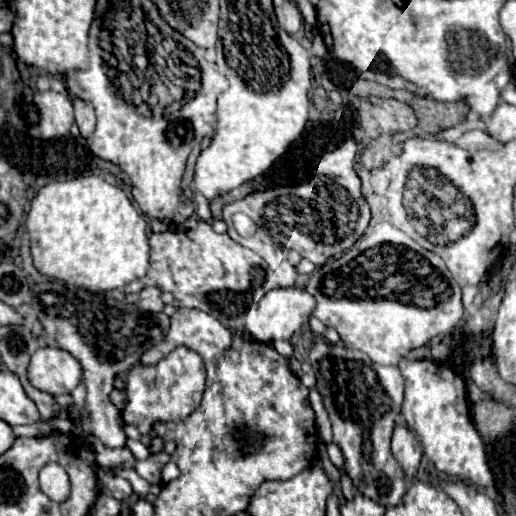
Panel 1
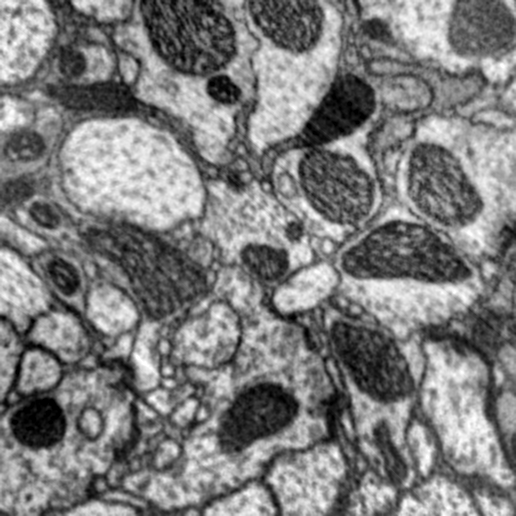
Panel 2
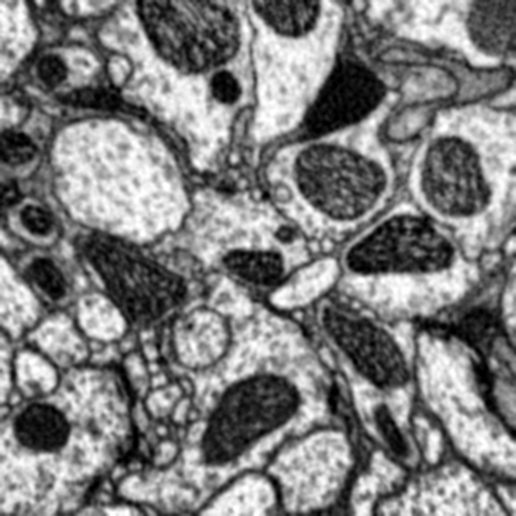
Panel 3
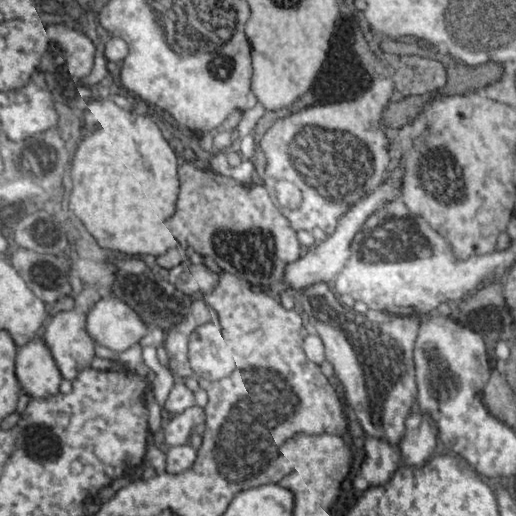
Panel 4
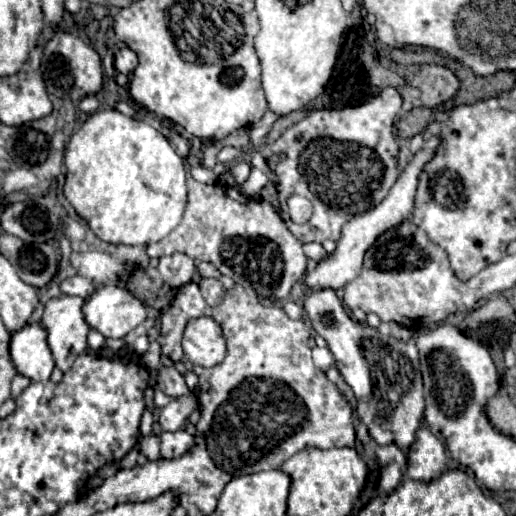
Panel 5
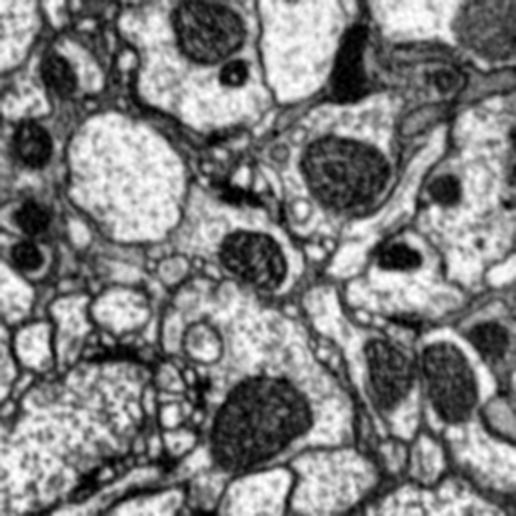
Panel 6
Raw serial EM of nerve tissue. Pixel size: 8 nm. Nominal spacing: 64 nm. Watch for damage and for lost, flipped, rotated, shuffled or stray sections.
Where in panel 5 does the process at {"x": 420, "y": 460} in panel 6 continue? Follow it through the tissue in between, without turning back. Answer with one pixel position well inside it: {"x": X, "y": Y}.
{"x": 426, "y": 457}

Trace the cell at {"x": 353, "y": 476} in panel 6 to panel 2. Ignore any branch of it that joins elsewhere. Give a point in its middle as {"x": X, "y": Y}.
{"x": 307, "y": 486}

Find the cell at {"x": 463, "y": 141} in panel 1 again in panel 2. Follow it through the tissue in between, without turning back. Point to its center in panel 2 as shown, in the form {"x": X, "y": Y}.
{"x": 500, "y": 120}

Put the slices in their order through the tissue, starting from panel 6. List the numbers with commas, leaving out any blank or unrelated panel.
6, 5, 4, 3, 2, 1

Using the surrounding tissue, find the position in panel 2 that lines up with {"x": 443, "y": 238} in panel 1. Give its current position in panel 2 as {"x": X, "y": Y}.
{"x": 451, "y": 219}

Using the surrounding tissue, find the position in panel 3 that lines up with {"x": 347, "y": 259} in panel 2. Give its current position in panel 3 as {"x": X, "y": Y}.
{"x": 346, "y": 256}

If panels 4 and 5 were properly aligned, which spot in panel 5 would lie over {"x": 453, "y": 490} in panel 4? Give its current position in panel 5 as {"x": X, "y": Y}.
{"x": 461, "y": 501}

